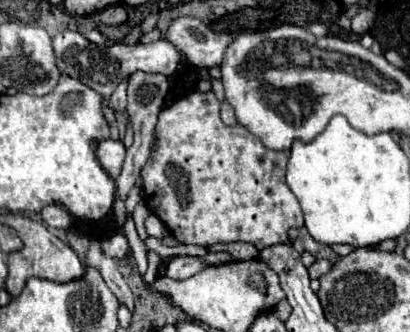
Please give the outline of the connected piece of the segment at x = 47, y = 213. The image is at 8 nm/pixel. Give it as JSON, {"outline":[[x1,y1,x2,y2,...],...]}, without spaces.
{"outline":[[59,204,43,208,41,218,47,226,53,226,53,228,69,228,71,226,71,214]]}

